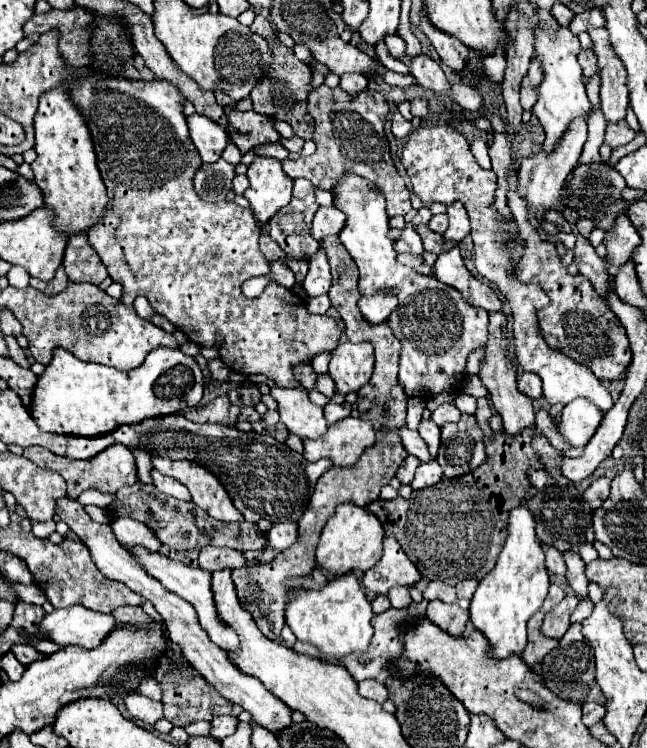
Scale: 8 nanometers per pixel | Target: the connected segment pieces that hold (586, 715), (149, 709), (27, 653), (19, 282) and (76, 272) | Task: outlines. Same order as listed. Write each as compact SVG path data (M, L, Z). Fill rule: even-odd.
M587 702L583 704L583 724L589 728L593 724L597 724L601 718L605 716L605 706L597 704L597 702Z
M135 692L129 694L125 698L125 706L135 720L141 720L145 724L155 724L157 720L163 718L163 704L143 694L135 694Z
M13 644L11 650L13 650L13 654L17 656L17 660L19 660L21 664L25 664L25 666L29 666L33 660L43 658L43 654L37 652L31 644Z
M13 266L11 270L9 270L9 274L7 274L7 280L9 280L9 284L11 286L15 286L15 288L25 288L27 284L29 284L29 272L25 270L25 268L21 268L21 266Z
M77 232L69 238L69 244L63 256L63 266L71 282L101 284L109 276L103 262L89 246L85 232Z

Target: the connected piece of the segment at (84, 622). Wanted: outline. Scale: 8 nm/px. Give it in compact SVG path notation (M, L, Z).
M71 606L45 614L39 624L39 634L59 646L79 644L95 648L113 628L115 620L111 614L93 612L85 606Z

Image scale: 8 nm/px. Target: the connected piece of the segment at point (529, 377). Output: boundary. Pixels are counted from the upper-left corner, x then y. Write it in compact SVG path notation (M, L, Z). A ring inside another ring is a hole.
M523 372L519 378L519 392L531 400L537 400L541 396L541 378L537 378L533 372Z

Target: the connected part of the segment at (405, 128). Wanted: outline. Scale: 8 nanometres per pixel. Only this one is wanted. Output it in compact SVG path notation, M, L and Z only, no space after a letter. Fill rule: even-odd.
M395 112L393 114L393 136L395 138L405 138L409 132L411 132L411 122L409 120L405 120L399 112Z

